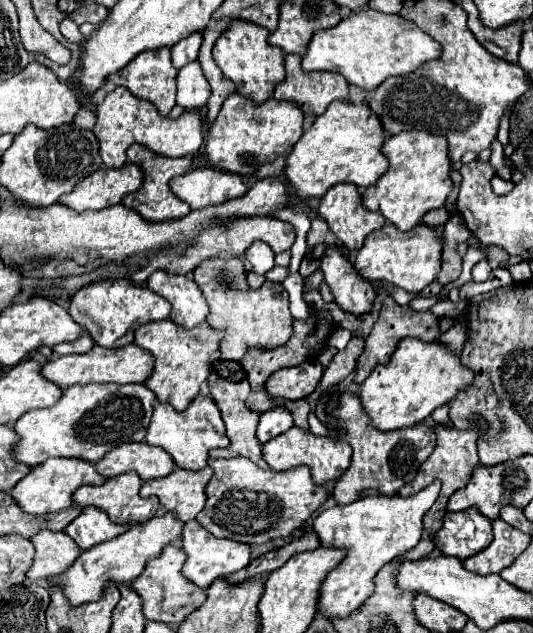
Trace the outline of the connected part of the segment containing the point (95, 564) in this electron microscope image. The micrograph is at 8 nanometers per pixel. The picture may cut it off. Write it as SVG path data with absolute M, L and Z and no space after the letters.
M165 512L163 516L153 516L149 522L135 524L121 536L115 536L115 540L107 540L105 544L97 544L97 548L89 548L89 552L81 552L75 564L67 572L59 574L57 578L51 578L49 584L61 584L67 600L75 606L95 602L99 600L109 580L113 580L115 584L119 582L131 584L143 572L147 560L157 558L167 544L179 542L181 528L183 528L183 522L177 520L173 512Z

